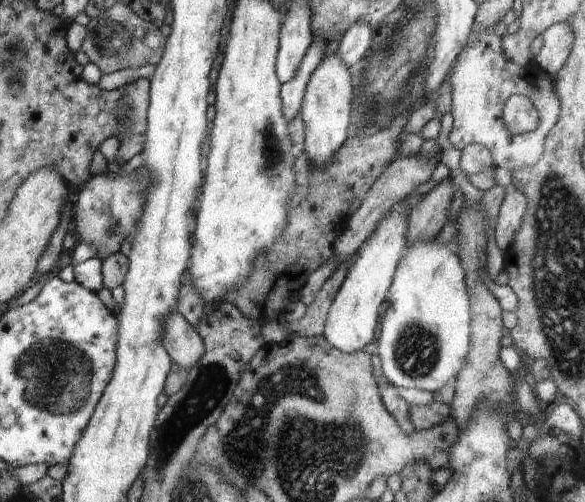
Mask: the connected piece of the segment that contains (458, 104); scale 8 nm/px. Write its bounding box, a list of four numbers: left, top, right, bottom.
[448,29,560,171]

